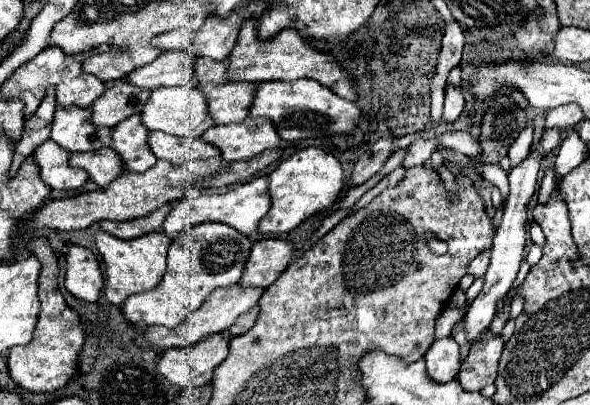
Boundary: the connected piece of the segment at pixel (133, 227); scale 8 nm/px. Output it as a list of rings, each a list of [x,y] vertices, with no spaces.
[[[168,202],[164,204],[162,208],[154,210],[152,214],[148,216],[142,216],[142,218],[134,218],[134,220],[126,220],[126,222],[112,222],[112,220],[102,220],[100,222],[100,228],[110,232],[112,236],[118,236],[118,238],[138,238],[138,236],[144,236],[144,234],[150,234],[150,232],[160,232],[162,230],[162,222],[164,218],[168,216],[168,212],[172,210],[172,204],[174,202]]]

